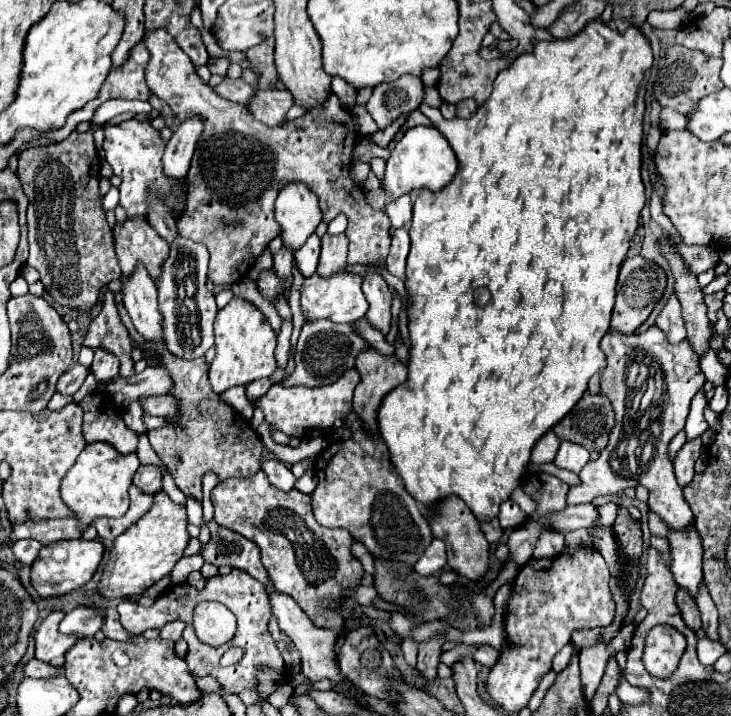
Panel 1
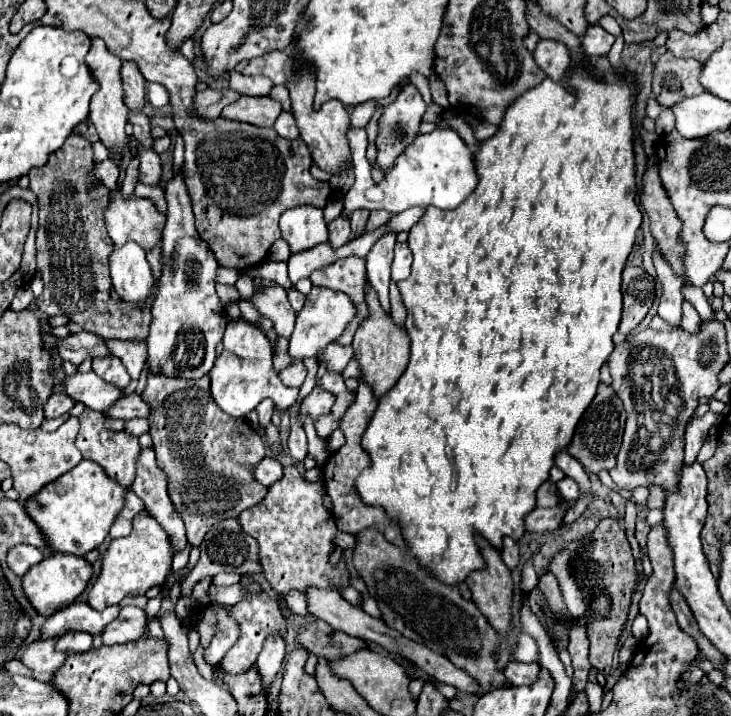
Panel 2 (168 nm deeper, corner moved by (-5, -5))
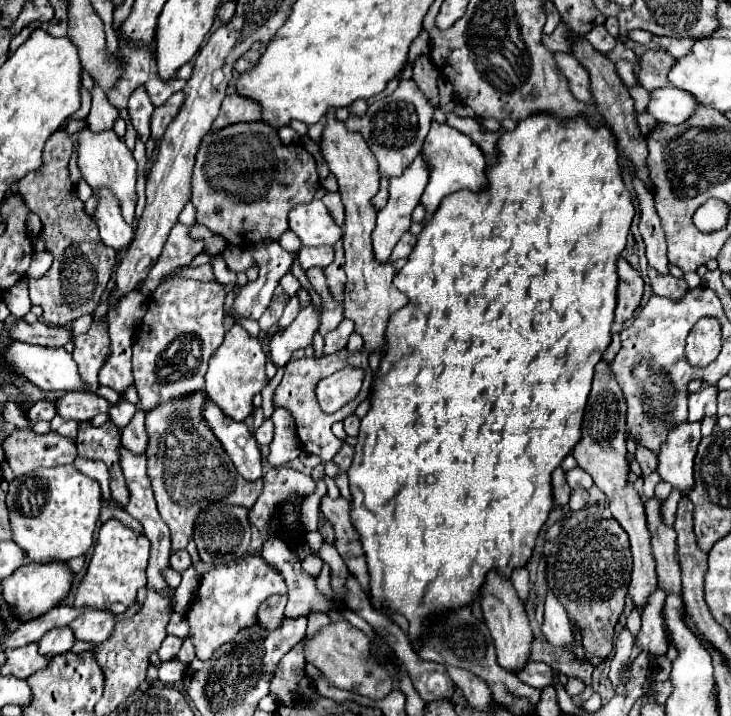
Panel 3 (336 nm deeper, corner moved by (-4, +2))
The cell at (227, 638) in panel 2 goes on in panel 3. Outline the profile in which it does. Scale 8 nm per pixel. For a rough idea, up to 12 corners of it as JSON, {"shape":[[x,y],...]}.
{"shape":[[261,557],[205,573],[187,613],[197,657],[253,625],[287,583]]}

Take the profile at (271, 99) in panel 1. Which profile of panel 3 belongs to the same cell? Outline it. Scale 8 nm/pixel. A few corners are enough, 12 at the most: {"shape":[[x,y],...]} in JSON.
{"shape":[[239,93],[223,99],[211,129],[261,119],[261,107]]}

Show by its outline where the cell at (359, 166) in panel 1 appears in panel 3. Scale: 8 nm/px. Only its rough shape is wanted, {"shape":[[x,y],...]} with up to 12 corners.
{"shape":[[421,153],[389,179],[389,203],[377,213],[373,253],[387,263],[409,229],[427,185]]}

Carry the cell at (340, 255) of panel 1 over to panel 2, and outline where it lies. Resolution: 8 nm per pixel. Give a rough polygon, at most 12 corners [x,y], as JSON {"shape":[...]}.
{"shape":[[340,214],[328,222],[330,244],[340,248],[350,236],[350,218]]}

